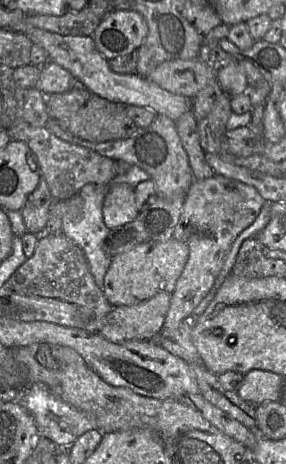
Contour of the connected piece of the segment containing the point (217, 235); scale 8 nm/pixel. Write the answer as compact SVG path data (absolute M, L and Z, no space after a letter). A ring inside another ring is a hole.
M215 174L207 179L193 180L185 195L180 218L172 235L172 238L182 241L188 246L189 256L184 270L176 282L175 289L171 293L170 306L162 326L163 330L175 330L183 320L193 317L194 309L215 284L231 245L256 220L265 204L267 202L254 187L234 179Z

